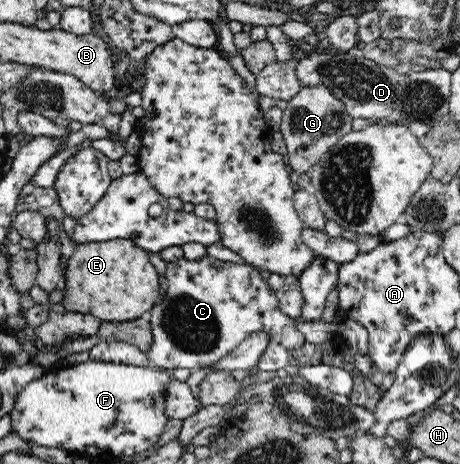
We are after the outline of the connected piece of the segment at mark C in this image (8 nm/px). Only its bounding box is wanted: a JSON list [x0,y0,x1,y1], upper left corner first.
[147,255,308,371]

